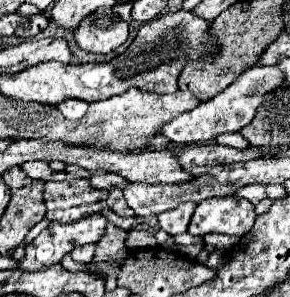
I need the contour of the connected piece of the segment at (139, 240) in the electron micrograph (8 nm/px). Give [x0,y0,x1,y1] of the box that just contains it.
[125,229,157,251]

